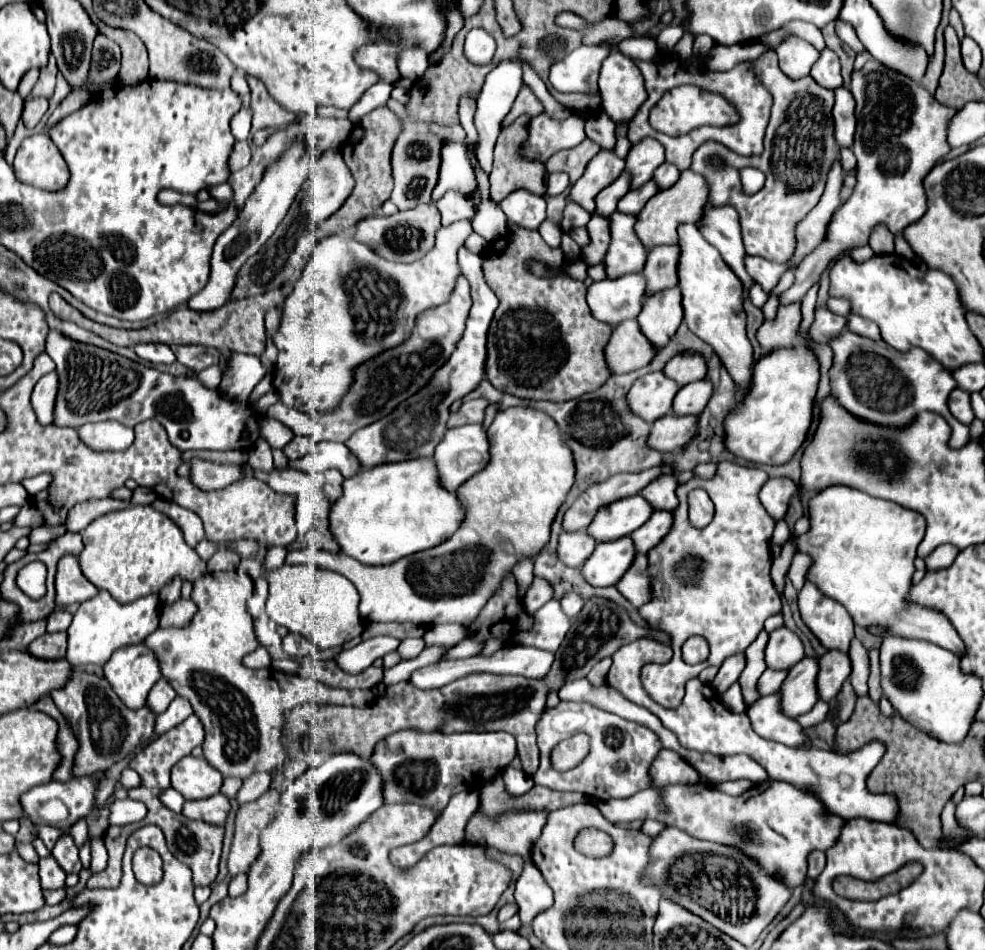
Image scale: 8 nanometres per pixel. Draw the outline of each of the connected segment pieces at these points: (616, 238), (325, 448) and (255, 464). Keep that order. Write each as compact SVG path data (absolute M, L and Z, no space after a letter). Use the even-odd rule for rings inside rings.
M614 212L610 216L612 220L612 242L606 252L604 264L608 278L620 278L624 274L640 274L646 264L648 248L640 242L640 238L634 232L636 216Z
M320 442L308 456L312 456L312 460L308 464L314 466L314 472L324 472L330 468L336 468L342 472L344 478L350 478L354 472L360 472L358 460L350 454L350 450L344 444Z
M266 440L258 442L258 446L254 446L252 452L248 452L248 464L256 470L270 473L274 469L274 460L271 447Z

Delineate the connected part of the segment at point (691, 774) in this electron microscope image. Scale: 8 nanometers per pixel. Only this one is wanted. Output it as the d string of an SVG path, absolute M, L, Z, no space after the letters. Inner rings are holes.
M662 748L652 764L652 778L654 786L666 786L666 784L696 784L700 782L700 774L682 760L674 750Z

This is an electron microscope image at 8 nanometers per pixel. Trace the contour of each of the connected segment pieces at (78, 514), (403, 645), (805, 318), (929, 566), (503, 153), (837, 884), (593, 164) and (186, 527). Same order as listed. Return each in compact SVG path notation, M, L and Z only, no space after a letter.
M112 498L82 502L80 506L74 506L74 508L68 512L66 528L68 528L68 532L80 532L80 530L84 530L92 520L96 520L98 516L102 516L104 512L118 510L118 508L128 508L128 506L130 506L130 502L112 500Z
M406 638L406 640L400 642L398 652L406 660L406 658L414 658L416 654L420 654L424 650L424 646L426 646L424 638Z
M816 283L814 284L814 286L812 286L812 288L810 288L810 290L808 290L802 300L802 322L800 324L799 332L803 337L806 337L808 329L810 328L814 320L818 290L819 283Z
M942 544L938 546L924 562L926 562L926 570L932 572L932 570L946 570L952 566L954 558L958 554L958 548L950 546L950 544Z
M518 118L506 130L500 132L497 149L494 149L493 165L489 176L490 196L496 203L500 203L508 194L517 189L520 190L520 188L528 190L532 194L538 194L538 196L542 196L546 190L546 186L544 186L546 168L540 162L528 162L528 160L522 160L518 156L520 146L526 140L526 134L528 134L528 120L524 120L524 118Z
M906 864L902 870L890 876L884 876L876 882L864 882L858 878L838 876L834 880L834 892L838 896L854 898L854 900L878 900L906 888L920 874L920 870L922 870L920 864Z
M600 150L586 166L582 178L570 188L568 200L582 206L586 212L594 212L594 198L596 194L612 184L622 172L626 162L618 158L612 150Z
M158 498L152 506L154 506L156 510L160 510L160 512L164 512L168 518L172 518L172 520L182 528L184 538L186 538L186 544L188 544L190 548L196 548L196 546L204 540L202 520L200 520L194 512L184 510L182 506L172 504L172 502L168 502L168 500L160 500L160 498Z

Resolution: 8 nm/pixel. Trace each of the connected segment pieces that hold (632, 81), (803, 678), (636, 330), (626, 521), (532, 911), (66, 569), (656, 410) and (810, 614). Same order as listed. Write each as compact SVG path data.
M614 52L604 60L598 86L602 94L602 110L616 124L630 124L648 98L638 66L620 52Z
M802 658L792 666L786 682L782 684L782 710L790 718L806 714L818 702L818 658Z
M626 320L614 328L612 340L606 346L606 362L612 374L626 374L646 366L658 348L644 336L636 320Z
M622 498L618 502L612 502L610 506L604 506L596 514L592 526L588 526L588 534L598 542L618 540L638 530L652 516L652 512L654 508L646 498Z
M523 858L523 861L524 868L514 888L514 900L519 906L518 915L522 926L528 926L538 912L552 906L552 890L532 860Z
M74 554L62 556L56 570L56 604L74 604L92 598L98 588L86 580Z
M652 372L634 382L628 392L628 402L634 414L652 424L670 412L678 390L680 386L676 380L668 378L664 372Z
M810 580L798 592L798 608L806 626L828 650L848 650L854 638L854 622L848 610L824 596Z

